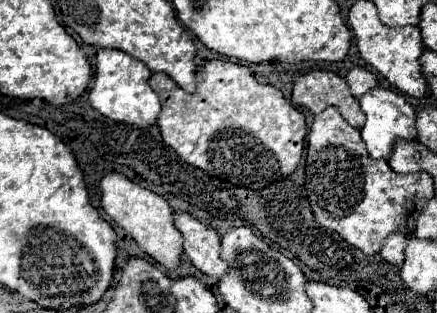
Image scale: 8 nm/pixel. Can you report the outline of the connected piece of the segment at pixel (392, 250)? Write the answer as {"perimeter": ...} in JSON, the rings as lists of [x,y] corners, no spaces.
{"perimeter":[[[395,232],[393,236],[389,236],[381,248],[381,256],[391,262],[391,264],[401,264],[403,262],[403,252],[405,252],[405,240],[407,236],[401,232]]]}

